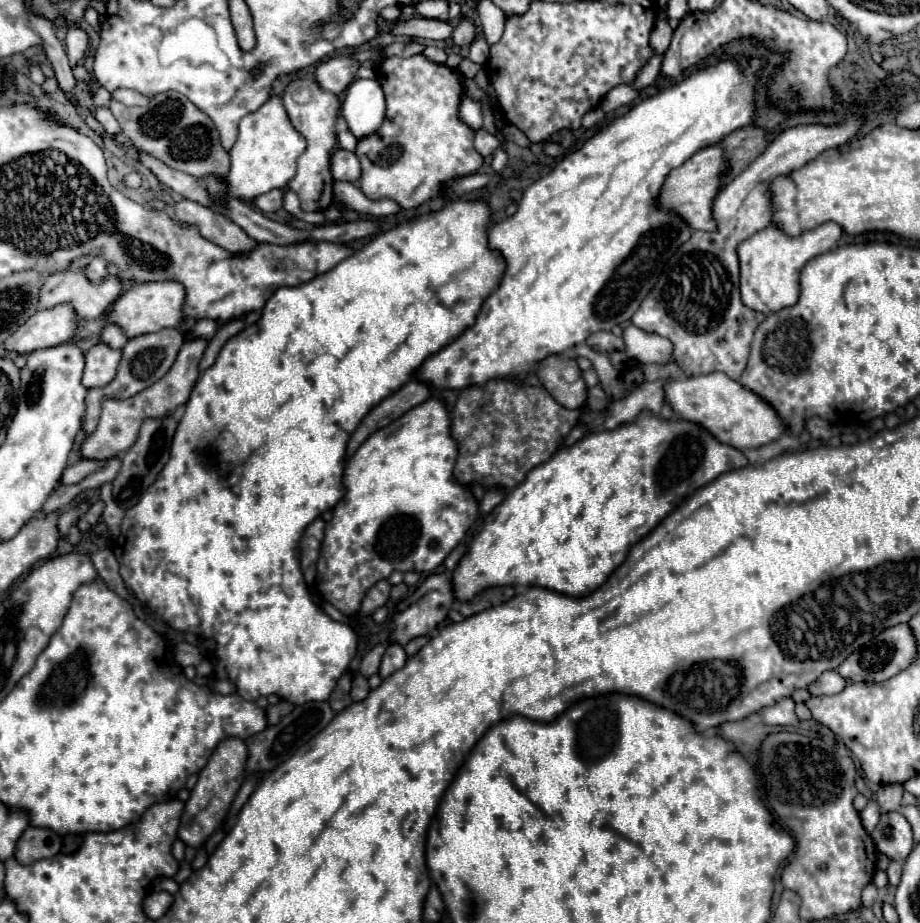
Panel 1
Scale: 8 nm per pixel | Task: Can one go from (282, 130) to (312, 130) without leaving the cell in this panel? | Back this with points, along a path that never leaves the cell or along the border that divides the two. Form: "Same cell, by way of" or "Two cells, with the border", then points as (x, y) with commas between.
Two cells, with the border (251, 202), (260, 195), (287, 185), (296, 175), (297, 159), (307, 148), (307, 140), (291, 123), (282, 96)

